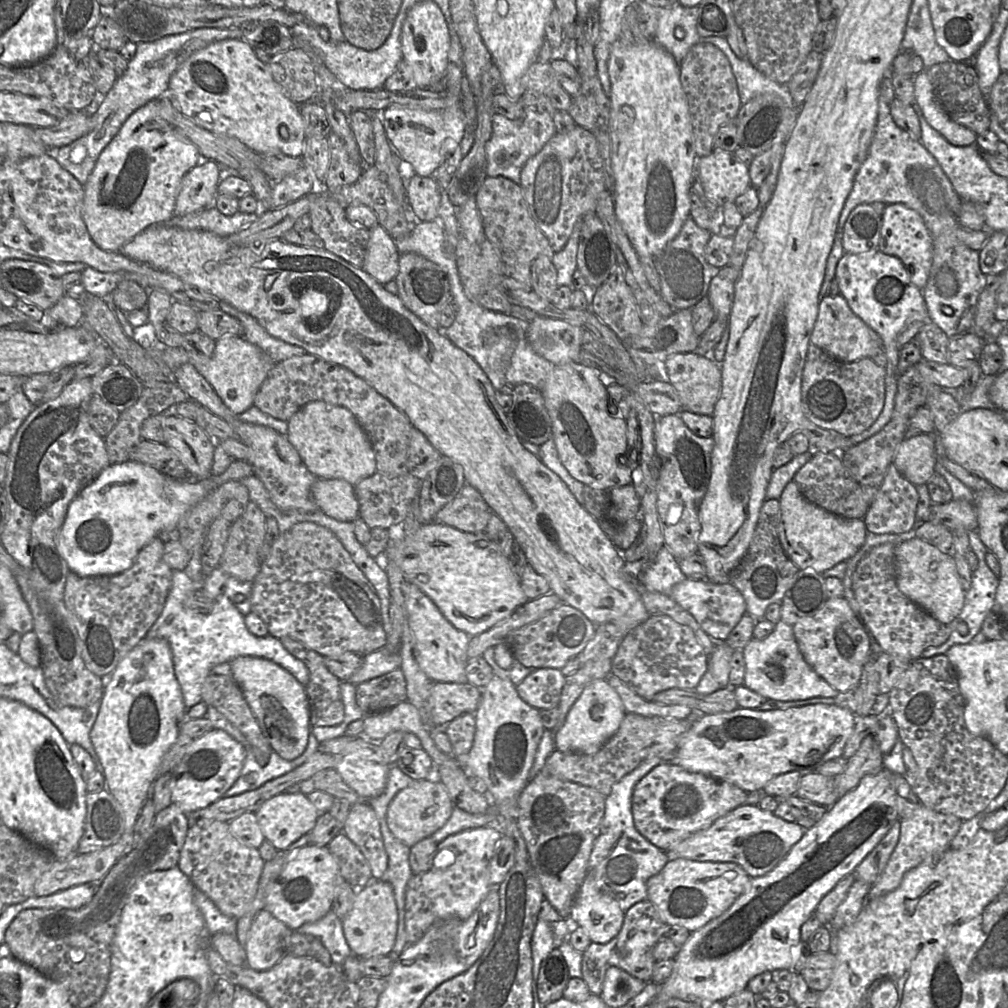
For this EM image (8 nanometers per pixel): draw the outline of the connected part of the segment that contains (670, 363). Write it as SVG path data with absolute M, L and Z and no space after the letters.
M698 351L673 354L664 364L670 384L679 395L683 409L695 414L712 416L722 390L720 364L717 364L709 355L703 355Z

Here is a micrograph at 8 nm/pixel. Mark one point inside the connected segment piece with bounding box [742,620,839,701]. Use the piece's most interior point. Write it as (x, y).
(775, 668)

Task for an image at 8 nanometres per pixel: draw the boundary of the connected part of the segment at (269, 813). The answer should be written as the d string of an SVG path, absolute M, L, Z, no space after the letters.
M290 791L273 796L255 812L265 840L278 851L309 833L319 814L307 795Z

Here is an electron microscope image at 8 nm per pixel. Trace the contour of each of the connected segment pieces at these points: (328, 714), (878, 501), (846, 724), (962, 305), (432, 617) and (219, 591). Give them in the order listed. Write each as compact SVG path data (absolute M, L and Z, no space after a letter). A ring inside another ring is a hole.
M289 637L280 638L282 645L295 658L301 660L309 670L309 681L305 686L309 702L311 726L337 726L344 719L344 705L340 693L341 681L332 674L324 663L324 657L301 642Z
M892 463L864 516L867 531L874 534L904 534L912 531L917 525L918 502L919 494L916 486L907 480Z
M836 704L805 705L768 711L738 707L730 712L704 714L691 723L681 737L676 754L670 762L688 771L701 773L752 792L762 789L769 780L779 774L791 771L797 771L801 775L818 773L824 763L843 755L856 720L855 713Z
M881 84L874 135L867 156L855 175L852 189L840 214L837 230L844 230L846 220L856 206L874 202L886 205L902 203L921 215L933 240L932 266L923 289L929 321L939 326L949 338L970 331L987 275L980 269L979 251L960 243L952 234L952 230L960 226L958 216L962 199L922 142L894 122L890 104L882 95ZM942 306L950 307L953 313L944 314Z
M406 581L406 609L418 663L429 679L440 683L467 683L467 649L471 636L456 629L433 601L415 584Z
M250 501L245 512L232 523L220 566L204 579L203 593L207 597L217 600L222 596L226 589L226 581L230 576L240 581L253 583L261 567L261 548L265 543L266 519L264 512Z

